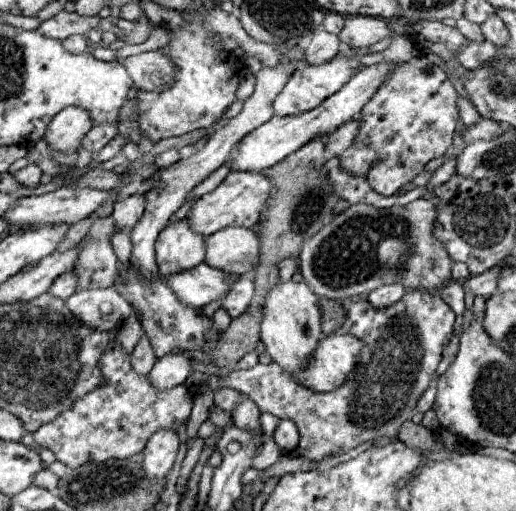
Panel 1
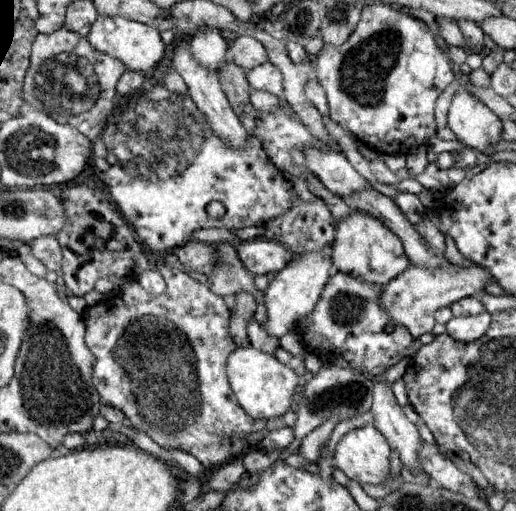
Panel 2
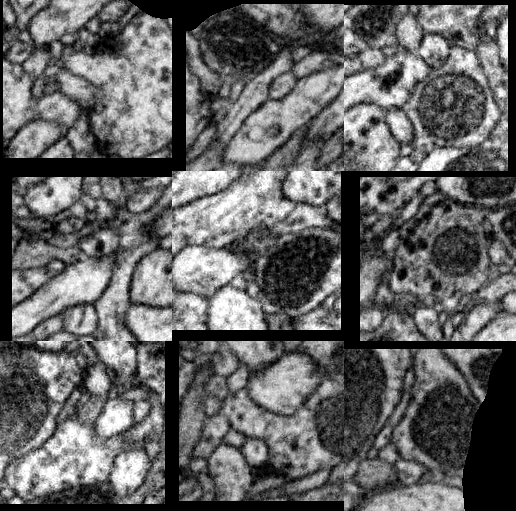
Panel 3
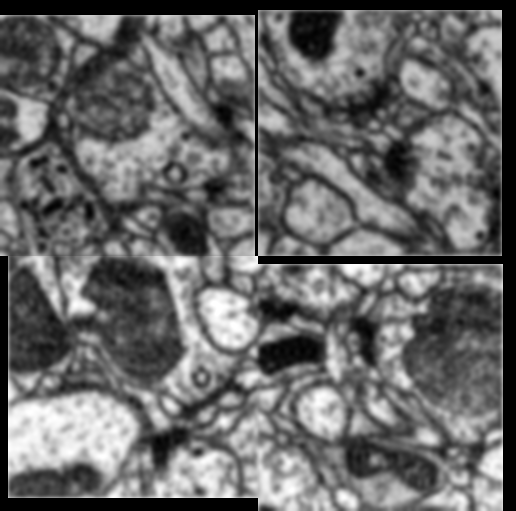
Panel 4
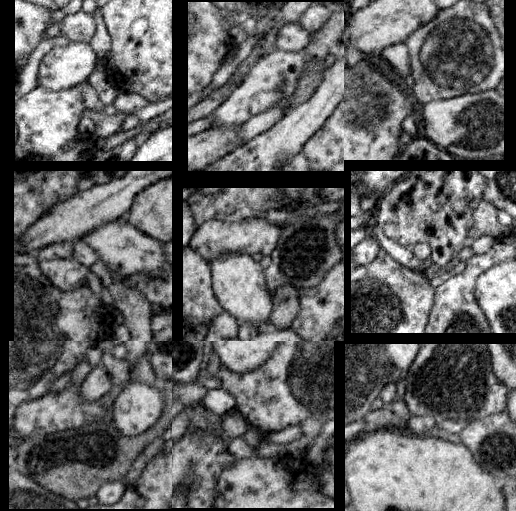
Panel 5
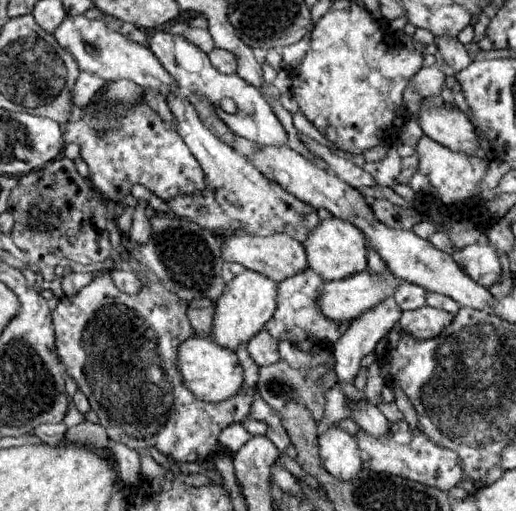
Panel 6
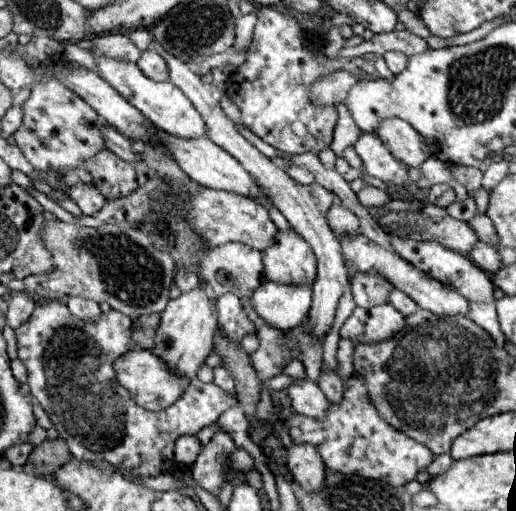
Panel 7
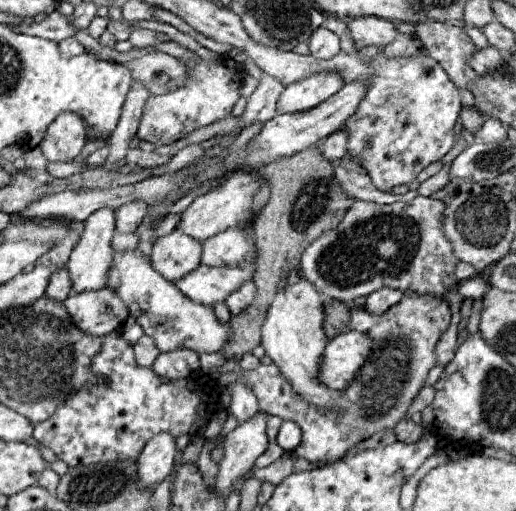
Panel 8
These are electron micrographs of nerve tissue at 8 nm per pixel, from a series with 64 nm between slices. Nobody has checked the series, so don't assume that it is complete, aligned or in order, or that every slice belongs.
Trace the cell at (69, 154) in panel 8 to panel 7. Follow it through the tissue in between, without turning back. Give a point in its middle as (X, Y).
(399, 139)

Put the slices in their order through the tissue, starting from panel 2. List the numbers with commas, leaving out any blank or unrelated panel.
2, 4, 5, 6, 3, 7, 1, 8

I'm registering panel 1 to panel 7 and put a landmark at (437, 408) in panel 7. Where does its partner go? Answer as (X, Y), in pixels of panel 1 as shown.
(33, 389)

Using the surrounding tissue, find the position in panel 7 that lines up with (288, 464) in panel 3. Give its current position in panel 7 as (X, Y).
(158, 461)

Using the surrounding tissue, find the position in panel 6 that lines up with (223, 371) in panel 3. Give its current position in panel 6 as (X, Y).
(264, 359)

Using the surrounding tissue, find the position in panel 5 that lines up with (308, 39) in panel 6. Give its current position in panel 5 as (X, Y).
(213, 6)

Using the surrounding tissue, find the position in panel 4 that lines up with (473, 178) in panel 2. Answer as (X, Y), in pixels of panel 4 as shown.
(421, 133)

